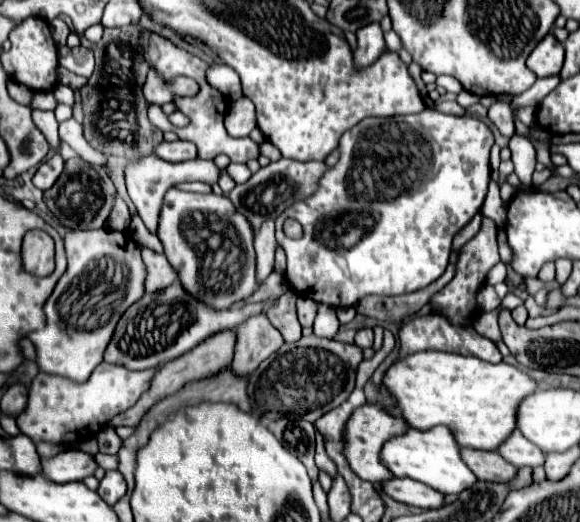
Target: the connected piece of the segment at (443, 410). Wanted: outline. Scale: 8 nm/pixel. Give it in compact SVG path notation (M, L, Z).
M421 351L395 361L383 373L383 385L395 397L393 401L397 403L397 409L401 409L401 415L409 427L427 431L435 425L445 425L451 429L459 447L483 451L495 451L499 443L503 443L503 439L511 435L511 431L517 427L517 407L521 399L525 399L537 389L537 383L513 365L507 365L503 361L493 365L475 357L463 357L457 353L443 351Z

